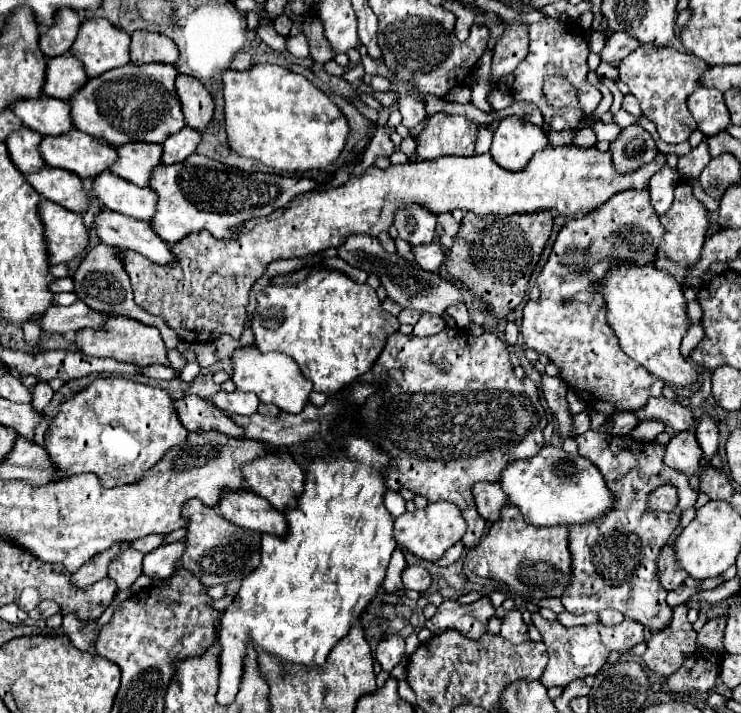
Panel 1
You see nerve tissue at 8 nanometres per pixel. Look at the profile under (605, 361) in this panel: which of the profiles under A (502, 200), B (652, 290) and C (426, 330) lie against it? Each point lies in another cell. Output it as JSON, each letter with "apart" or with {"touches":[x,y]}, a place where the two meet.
{"A":{"touches":[610,198]},"B":{"touches":[613,328]},"C":"apart"}

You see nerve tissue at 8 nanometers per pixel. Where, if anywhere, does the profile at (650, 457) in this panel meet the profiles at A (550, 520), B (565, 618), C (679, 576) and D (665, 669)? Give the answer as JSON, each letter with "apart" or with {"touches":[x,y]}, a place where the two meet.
{"A":{"touches":[607,486]},"B":{"touches":[580,614]},"C":{"touches":[658,569]},"D":{"touches":[668,624]}}

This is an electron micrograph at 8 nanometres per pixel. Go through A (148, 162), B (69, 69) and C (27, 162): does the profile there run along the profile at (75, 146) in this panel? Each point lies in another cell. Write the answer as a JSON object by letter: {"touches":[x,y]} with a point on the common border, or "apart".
{"A":{"touches":[116,160]},"B":"apart","C":{"touches":[41,153]}}

